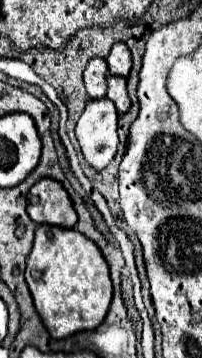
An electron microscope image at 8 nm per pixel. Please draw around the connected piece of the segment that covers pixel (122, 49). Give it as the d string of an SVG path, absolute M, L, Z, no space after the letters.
M115 43L109 57L107 57L107 65L109 65L109 73L111 75L119 75L119 77L127 77L131 71L131 51L125 43Z

